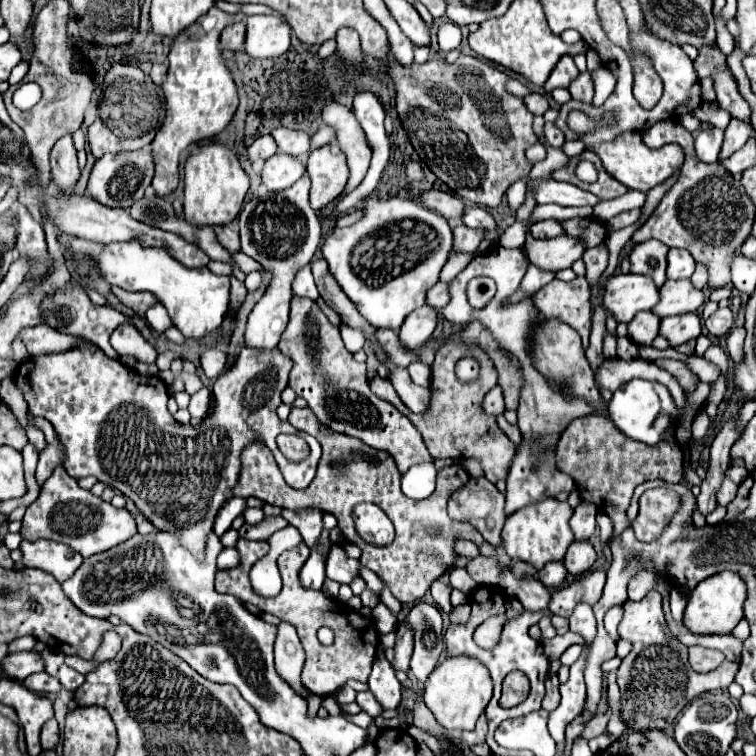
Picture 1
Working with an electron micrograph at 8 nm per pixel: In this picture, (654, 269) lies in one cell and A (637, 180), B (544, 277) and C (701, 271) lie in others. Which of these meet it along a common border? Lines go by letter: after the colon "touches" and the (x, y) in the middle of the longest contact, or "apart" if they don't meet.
A: apart
B: apart
C: apart

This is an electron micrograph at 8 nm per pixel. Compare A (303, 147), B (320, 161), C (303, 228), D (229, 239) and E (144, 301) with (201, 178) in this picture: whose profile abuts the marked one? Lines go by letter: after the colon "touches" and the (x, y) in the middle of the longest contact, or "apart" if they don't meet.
A: apart
B: apart
C: touches (241, 208)
D: touches (222, 224)
E: apart

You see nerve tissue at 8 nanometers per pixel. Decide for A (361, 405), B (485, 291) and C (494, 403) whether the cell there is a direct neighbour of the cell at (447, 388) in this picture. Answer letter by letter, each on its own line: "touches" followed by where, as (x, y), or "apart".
A: touches (391, 404)
B: apart
C: touches (481, 404)

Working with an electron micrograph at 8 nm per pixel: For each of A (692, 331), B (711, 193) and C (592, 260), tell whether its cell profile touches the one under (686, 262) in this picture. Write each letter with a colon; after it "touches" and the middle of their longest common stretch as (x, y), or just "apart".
A: apart
B: touches (687, 250)
C: apart

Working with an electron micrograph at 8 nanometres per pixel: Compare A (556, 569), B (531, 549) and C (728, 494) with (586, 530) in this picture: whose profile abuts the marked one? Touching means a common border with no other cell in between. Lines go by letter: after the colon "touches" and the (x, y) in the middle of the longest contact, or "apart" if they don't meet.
A: apart
B: touches (570, 526)
C: apart

